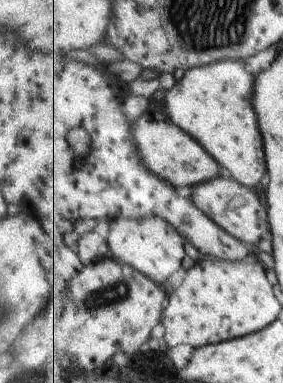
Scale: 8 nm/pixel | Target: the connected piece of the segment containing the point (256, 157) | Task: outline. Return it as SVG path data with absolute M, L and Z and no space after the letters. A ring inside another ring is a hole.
M223 60L186 71L163 98L167 116L202 144L232 179L249 188L259 186L267 174L263 136L251 104L253 80L243 62Z

